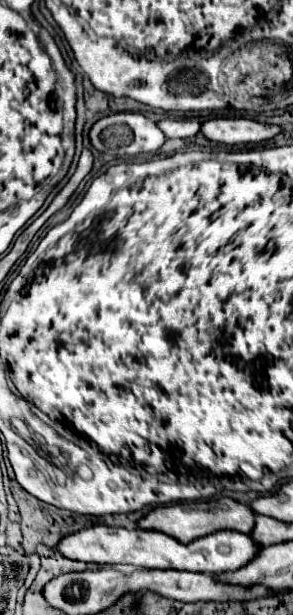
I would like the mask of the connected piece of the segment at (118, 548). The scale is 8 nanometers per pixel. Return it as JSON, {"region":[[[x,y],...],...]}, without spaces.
{"region":[[[94,525],[90,529],[82,529],[70,537],[64,537],[60,543],[60,553],[68,559],[78,559],[86,563],[128,563],[142,565],[150,569],[180,569],[180,571],[202,571],[202,573],[222,573],[222,571],[238,571],[238,567],[246,567],[250,559],[262,549],[260,543],[254,543],[250,535],[242,535],[240,531],[214,531],[206,537],[194,539],[184,545],[174,537],[168,537],[162,531],[154,529],[124,529],[124,527],[108,527]]]}

